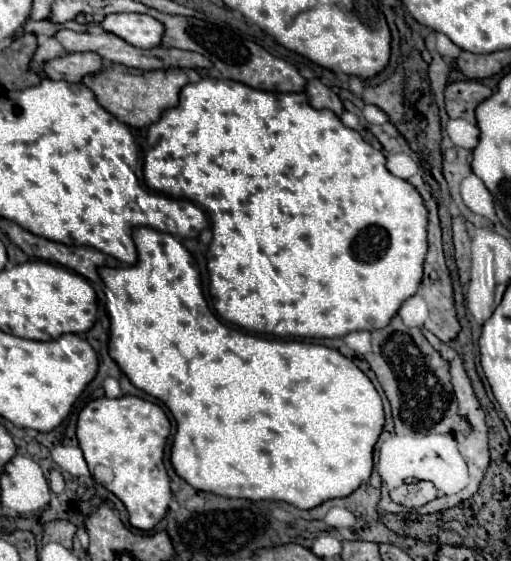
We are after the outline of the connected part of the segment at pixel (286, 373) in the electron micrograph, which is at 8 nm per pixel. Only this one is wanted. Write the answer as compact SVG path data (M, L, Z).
M136 228L136 266L100 268L110 314L110 356L130 382L162 400L176 418L170 462L192 488L228 498L282 500L296 508L316 508L330 498L346 498L372 474L374 446L384 428L382 398L370 378L338 350L244 334L218 320L202 294L190 252L172 236Z

